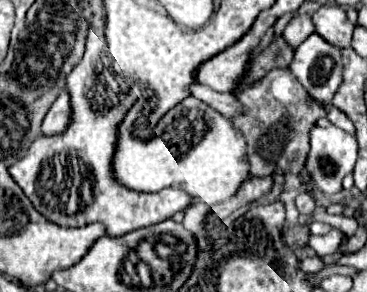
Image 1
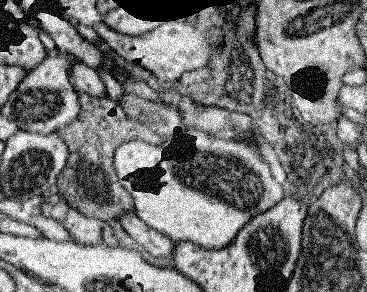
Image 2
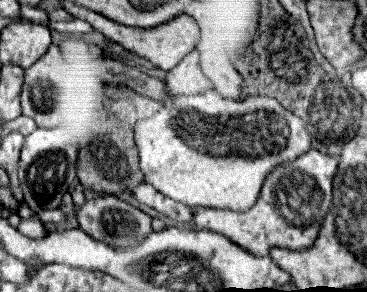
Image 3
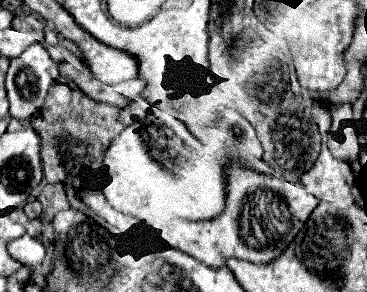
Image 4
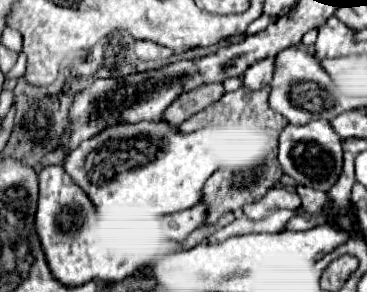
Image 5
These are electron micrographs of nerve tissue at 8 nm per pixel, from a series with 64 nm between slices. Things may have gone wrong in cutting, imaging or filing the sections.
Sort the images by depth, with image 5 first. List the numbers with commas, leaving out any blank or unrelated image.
5, 2, 3, 4, 1

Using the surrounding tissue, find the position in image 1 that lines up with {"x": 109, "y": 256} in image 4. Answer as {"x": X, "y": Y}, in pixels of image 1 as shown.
{"x": 210, "y": 220}

